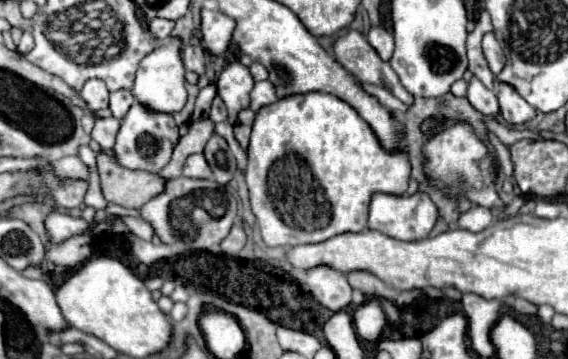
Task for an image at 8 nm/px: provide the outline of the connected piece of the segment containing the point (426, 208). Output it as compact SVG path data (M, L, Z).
M416 192L414 196L390 196L390 194L374 194L372 202L370 202L370 218L368 218L368 228L376 228L378 232L396 238L396 240L422 240L428 236L428 232L432 230L434 222L436 222L438 214L436 214L436 206L432 204L432 200L422 194Z

